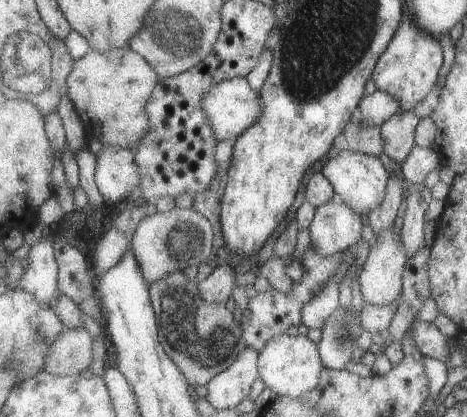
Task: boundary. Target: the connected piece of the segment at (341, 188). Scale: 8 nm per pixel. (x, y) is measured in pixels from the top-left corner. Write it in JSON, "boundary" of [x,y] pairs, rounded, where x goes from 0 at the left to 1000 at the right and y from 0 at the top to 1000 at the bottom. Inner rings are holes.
{"boundary":[[[752,362],[722,372],[711,369],[698,381],[690,415],[709,434],[730,480],[777,523],[779,518],[788,523],[822,484],[835,427],[824,393],[812,384],[812,376]]]}

